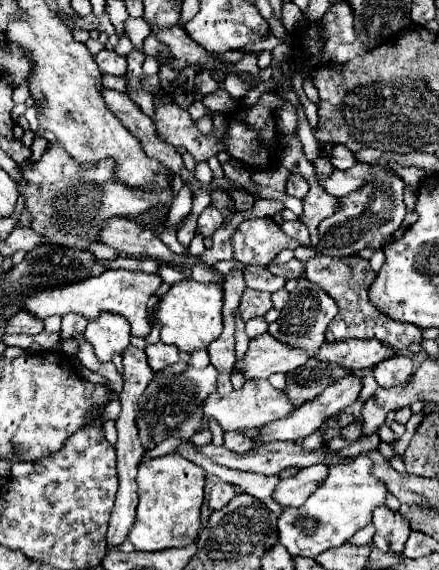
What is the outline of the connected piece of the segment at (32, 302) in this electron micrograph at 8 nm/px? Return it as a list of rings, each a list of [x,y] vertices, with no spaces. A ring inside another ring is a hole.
[[[107,270],[97,278],[81,280],[81,284],[69,284],[65,288],[53,288],[49,292],[37,292],[25,300],[25,310],[39,316],[41,320],[47,316],[65,316],[69,312],[83,314],[87,320],[97,318],[97,312],[113,312],[121,314],[131,324],[131,336],[145,338],[151,330],[147,300],[155,294],[155,290],[163,284],[161,276],[145,274],[145,272],[129,272],[129,270]]]

